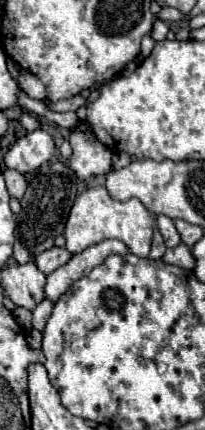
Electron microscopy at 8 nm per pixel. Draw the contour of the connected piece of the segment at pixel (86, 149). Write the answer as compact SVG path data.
M72 130L70 132L70 144L72 144L72 158L70 158L70 168L76 172L78 178L82 180L88 180L90 176L96 176L96 174L108 174L110 172L110 166L112 166L112 152L94 136L92 130Z

